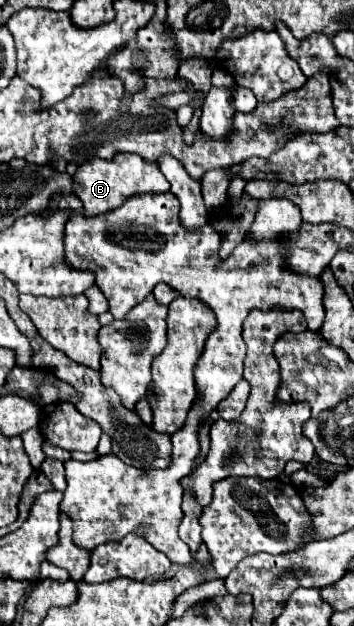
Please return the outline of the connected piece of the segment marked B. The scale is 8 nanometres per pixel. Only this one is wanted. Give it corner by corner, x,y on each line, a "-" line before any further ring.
115,154
111,160
89,158
89,162
83,162
77,168
77,172
73,174
73,180
77,182
77,196
83,202
85,216
97,216
97,214
115,210
133,194
143,194
143,192
159,194
169,190
169,182
161,174
159,166
147,164
137,154

